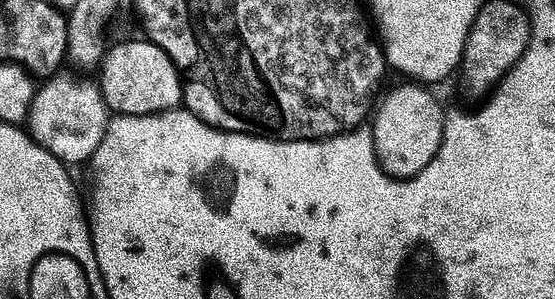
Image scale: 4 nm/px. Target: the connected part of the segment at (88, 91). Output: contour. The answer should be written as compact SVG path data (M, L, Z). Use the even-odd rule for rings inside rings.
M56 75L38 90L31 108L30 140L45 147L57 160L68 167L90 162L107 134L109 110L102 88L91 81L77 81L73 77Z

